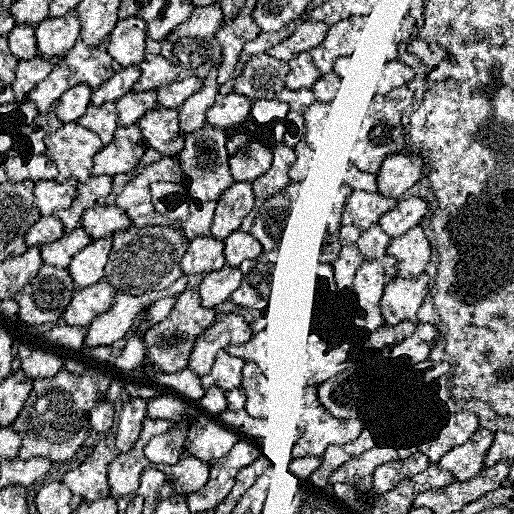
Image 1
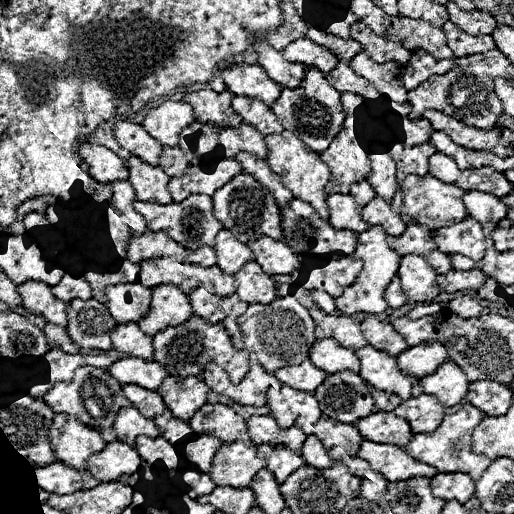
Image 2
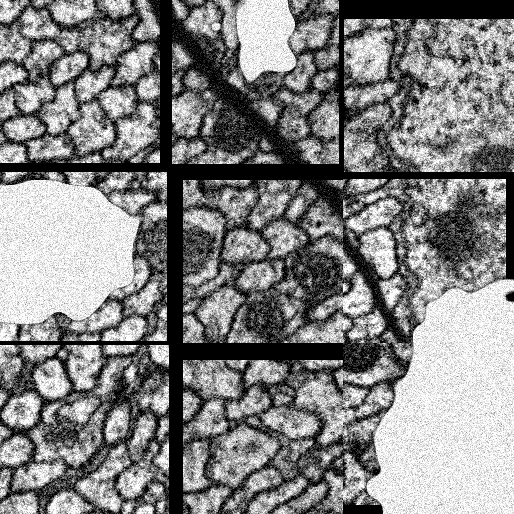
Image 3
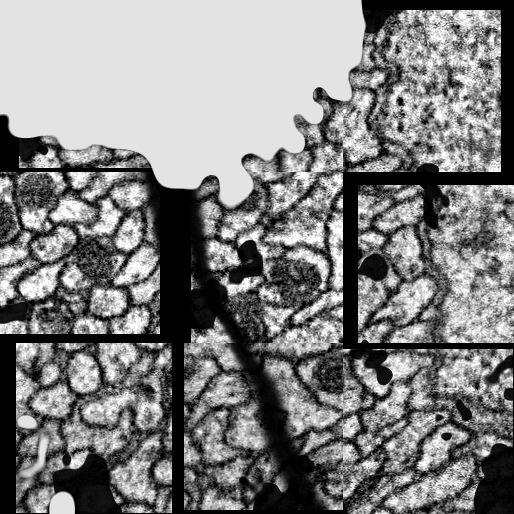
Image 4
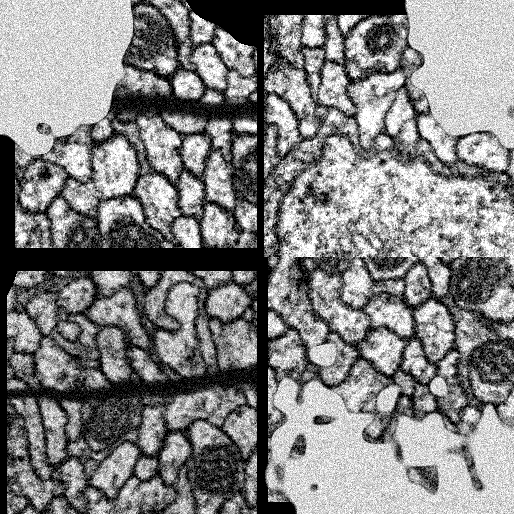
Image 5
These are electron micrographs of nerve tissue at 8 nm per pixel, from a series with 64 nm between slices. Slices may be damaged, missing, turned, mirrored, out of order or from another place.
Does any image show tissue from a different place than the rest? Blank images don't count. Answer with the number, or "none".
none

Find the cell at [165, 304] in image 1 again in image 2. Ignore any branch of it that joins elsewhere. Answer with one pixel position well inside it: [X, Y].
[321, 298]

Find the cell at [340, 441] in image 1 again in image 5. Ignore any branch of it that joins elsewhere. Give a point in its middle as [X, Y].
[133, 499]

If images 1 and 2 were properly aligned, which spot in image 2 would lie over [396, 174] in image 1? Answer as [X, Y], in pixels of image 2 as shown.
[107, 167]

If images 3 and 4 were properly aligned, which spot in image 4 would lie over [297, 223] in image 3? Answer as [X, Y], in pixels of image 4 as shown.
[269, 234]

